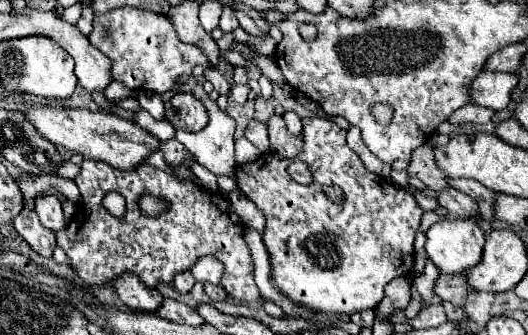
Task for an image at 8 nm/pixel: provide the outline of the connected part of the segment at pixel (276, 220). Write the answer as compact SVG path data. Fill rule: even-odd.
M311 117L311 119L303 119L303 139L305 139L305 145L303 145L303 151L295 157L295 159L281 159L279 155L275 155L275 153L265 153L265 155L261 155L257 161L253 161L253 163L243 163L243 165L237 165L235 167L235 179L237 179L237 187L241 189L241 193L247 197L247 199L251 199L261 211L263 211L263 215L265 215L265 219L267 219L267 227L265 227L265 233L263 233L263 243L265 243L265 247L267 247L267 251L269 251L269 261L271 261L271 283L285 295L285 297L289 297L293 303L303 303L303 307L309 307L309 309L313 309L313 311L323 311L323 313L331 313L331 315L343 315L343 313L347 313L347 315L351 315L351 313L357 313L357 311L363 311L363 309L373 309L375 305L379 305L381 303L381 299L383 299L383 287L393 279L393 277L397 277L397 275L410 275L411 269L413 269L413 261L415 261L415 257L413 257L413 239L415 239L415 233L417 233L417 229L419 229L419 221L421 221L421 215L423 215L423 211L417 207L417 203L415 203L415 197L409 193L409 191L405 191L405 189L399 189L399 187L395 187L393 183L389 183L389 181L385 181L385 179L381 179L379 175L375 175L375 173L371 173L371 171L367 171L365 169L365 165L363 165L363 161L357 157L357 153L353 153L349 147L347 147L347 143L345 143L345 129L341 129L339 125L335 125L335 123L331 123L331 121L325 121L325 119L321 119L321 117ZM295 161L305 161L307 165L309 165L309 169L311 169L311 173L313 173L313 183L311 185L299 185L299 183L295 183L291 177L289 177L289 173L287 173L287 167L291 165L291 163L295 163ZM325 187L339 187L341 191L343 191L343 201L339 201L339 203L335 203L335 201L331 201L327 195L325 195Z

